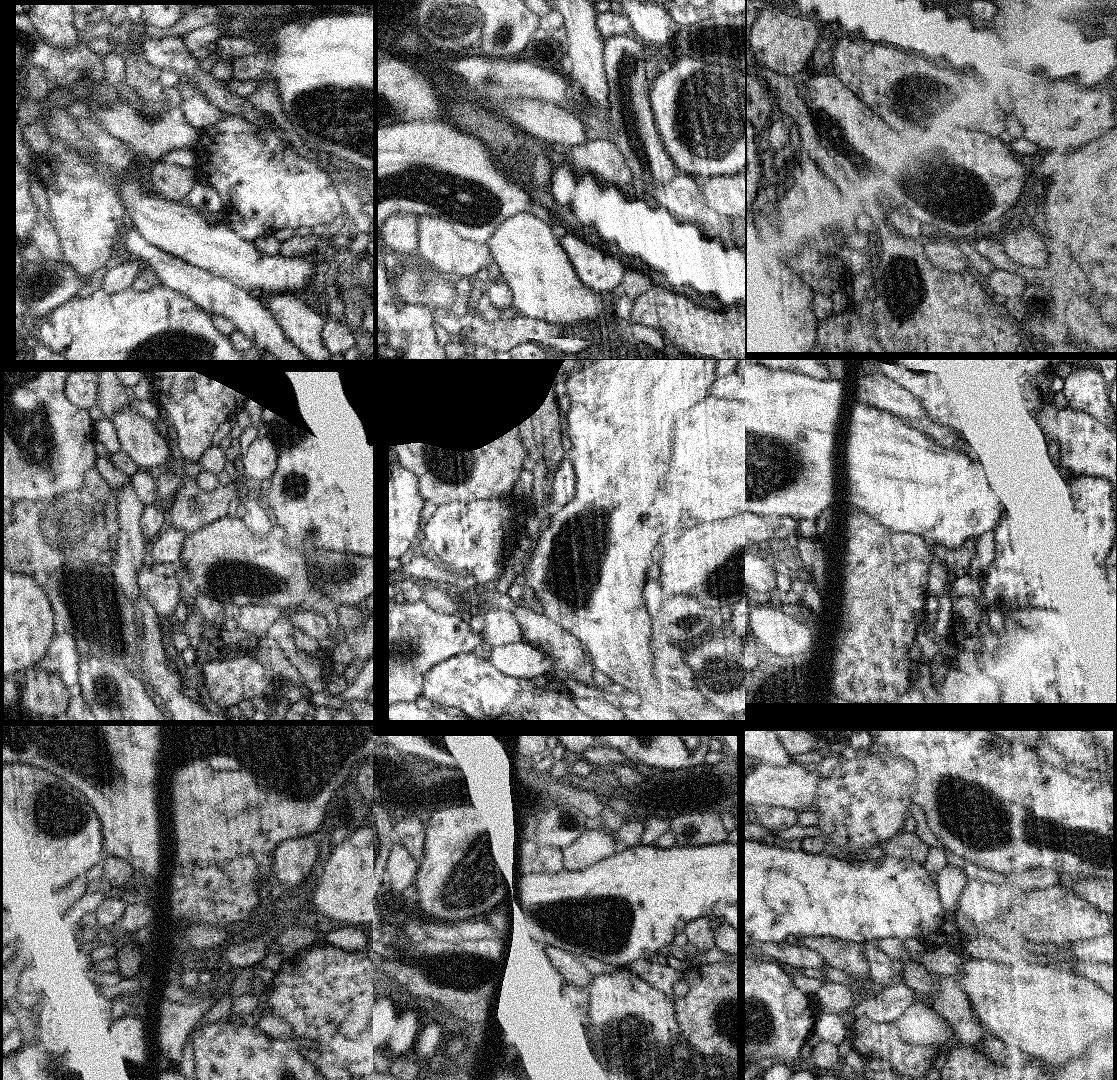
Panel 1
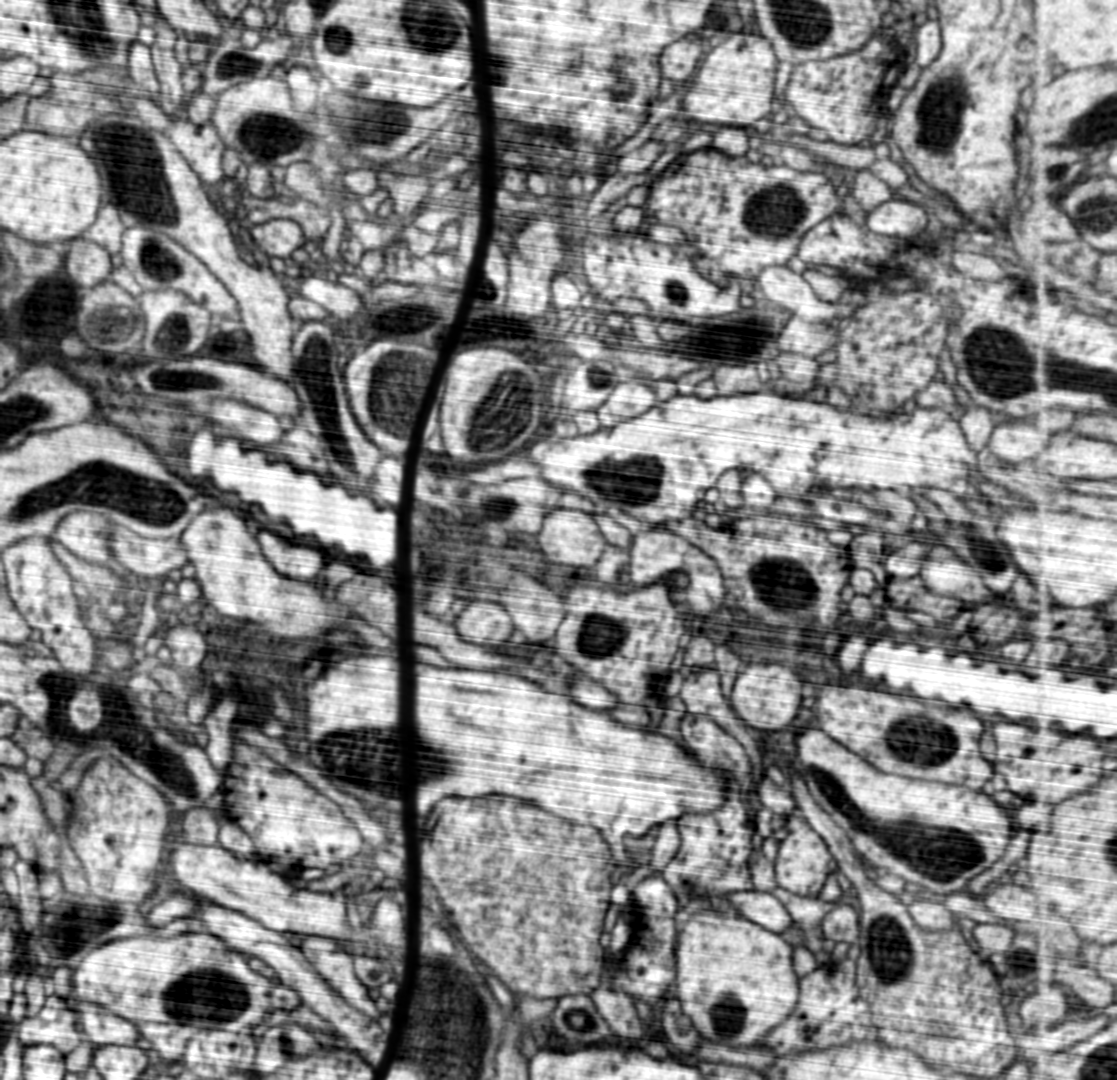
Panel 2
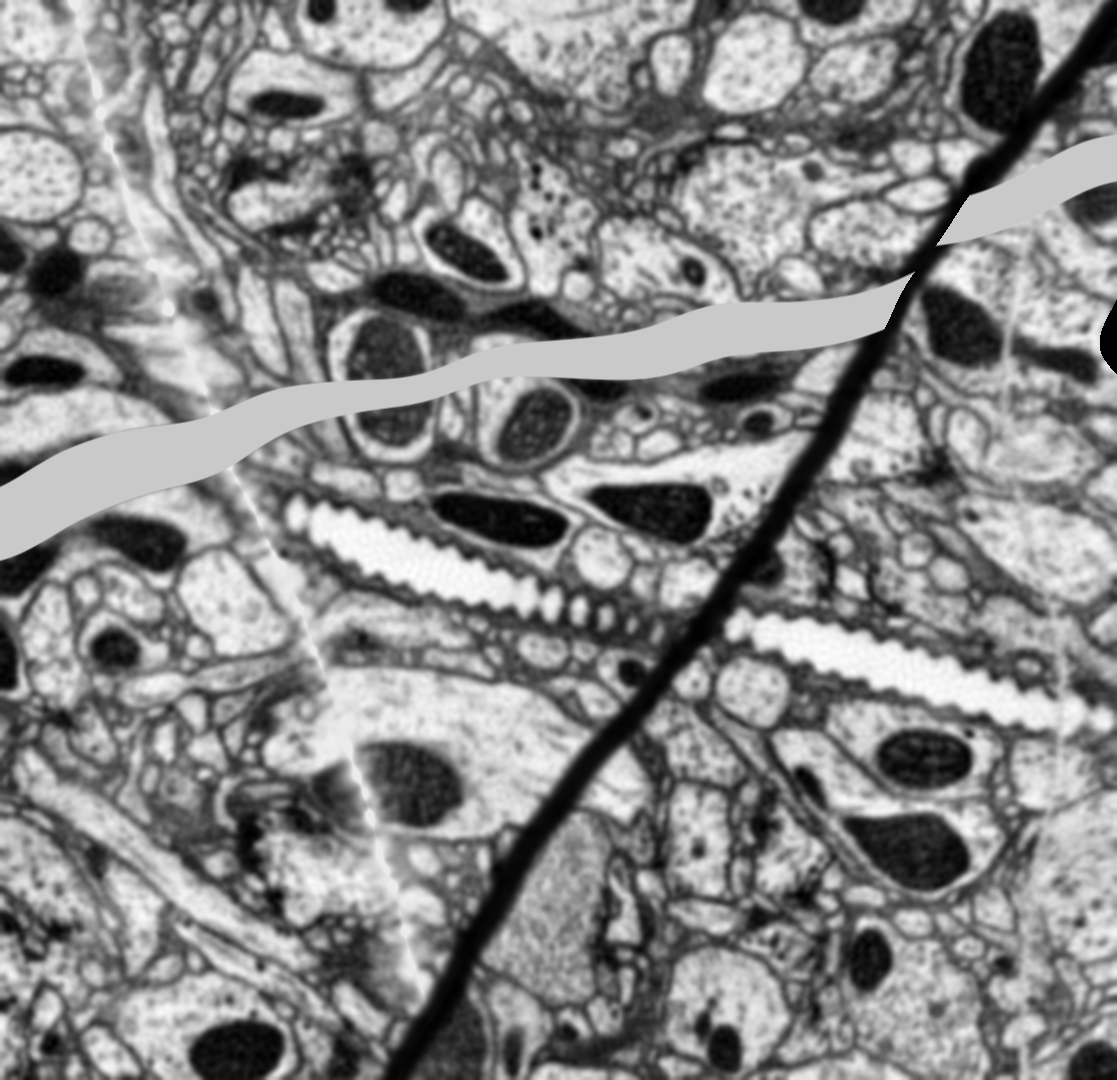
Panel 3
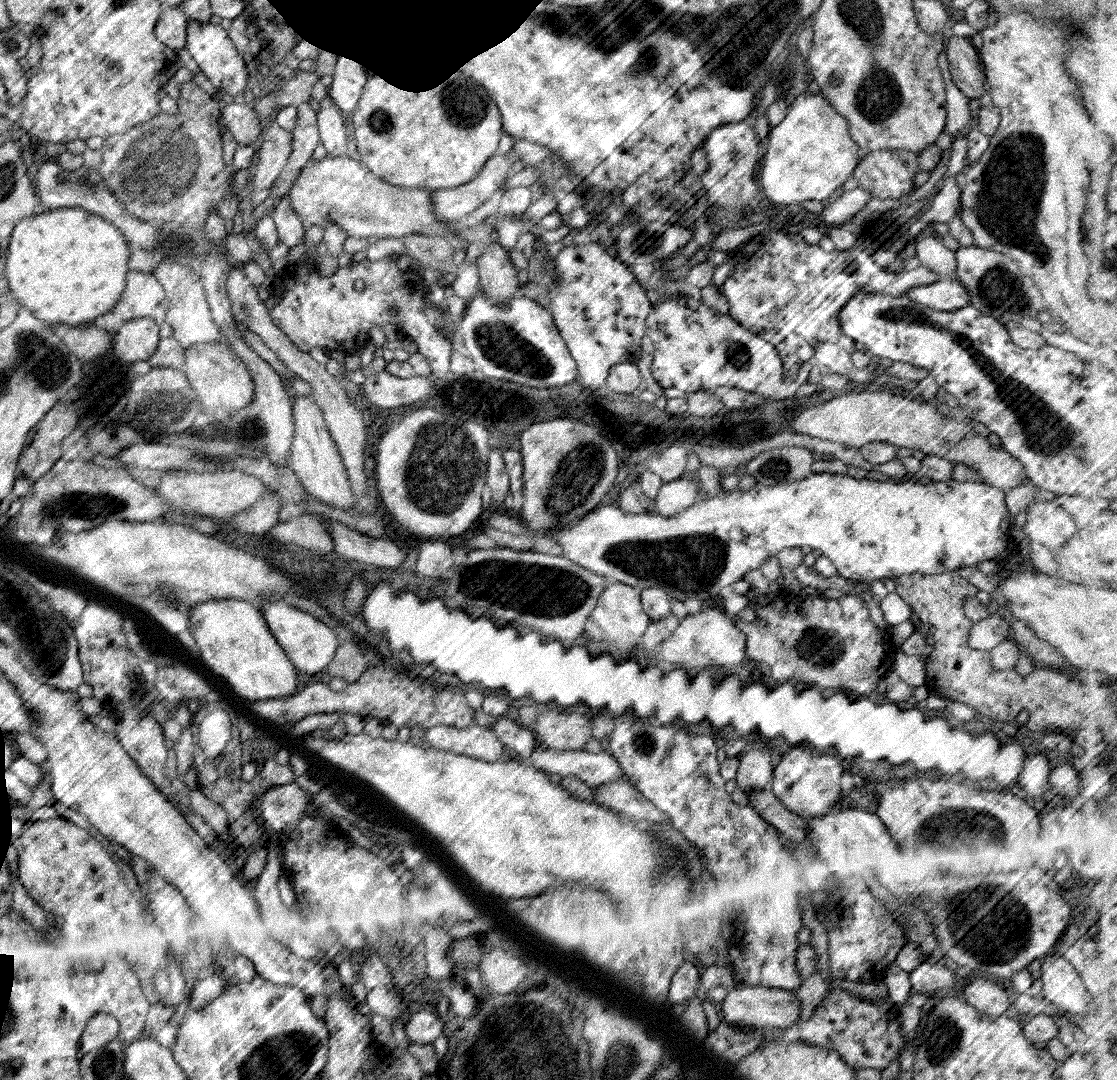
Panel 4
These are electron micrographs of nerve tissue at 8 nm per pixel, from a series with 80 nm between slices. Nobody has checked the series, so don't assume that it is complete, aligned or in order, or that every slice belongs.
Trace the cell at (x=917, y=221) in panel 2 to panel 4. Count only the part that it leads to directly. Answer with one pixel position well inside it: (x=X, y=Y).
(x=948, y=296)

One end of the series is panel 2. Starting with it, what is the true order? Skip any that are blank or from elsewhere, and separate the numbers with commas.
2, 1, 3, 4

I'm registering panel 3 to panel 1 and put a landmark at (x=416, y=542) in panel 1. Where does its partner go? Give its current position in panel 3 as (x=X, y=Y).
(x=794, y=90)

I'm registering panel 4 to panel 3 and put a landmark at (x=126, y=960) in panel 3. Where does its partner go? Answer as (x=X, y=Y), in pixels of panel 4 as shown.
(x=180, y=972)

